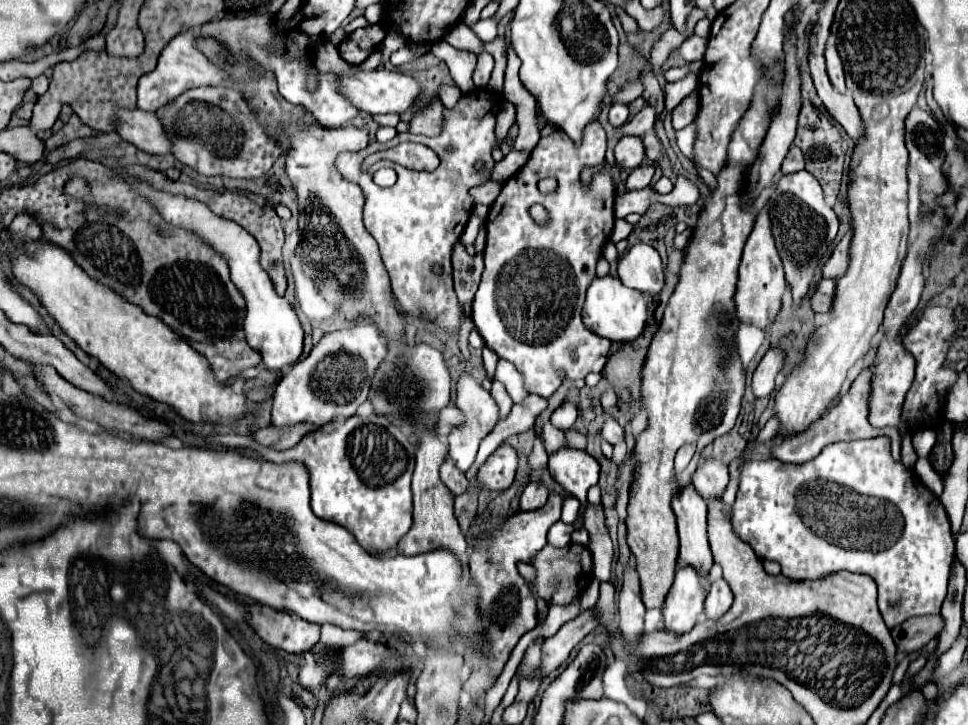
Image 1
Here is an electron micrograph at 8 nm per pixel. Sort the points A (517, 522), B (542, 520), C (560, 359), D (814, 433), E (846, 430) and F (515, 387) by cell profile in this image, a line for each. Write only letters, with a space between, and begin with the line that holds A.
A B
C
D E
F

